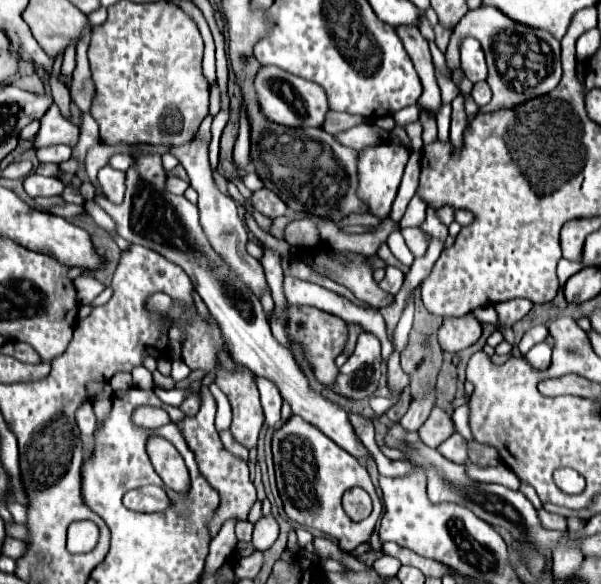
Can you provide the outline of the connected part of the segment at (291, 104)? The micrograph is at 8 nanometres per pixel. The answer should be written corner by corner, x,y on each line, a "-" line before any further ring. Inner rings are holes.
264,65
258,69
254,77
254,89
258,97
260,111
272,123
286,127
322,127
324,117
328,113
326,93
312,81
306,81
298,75
292,75
276,65

